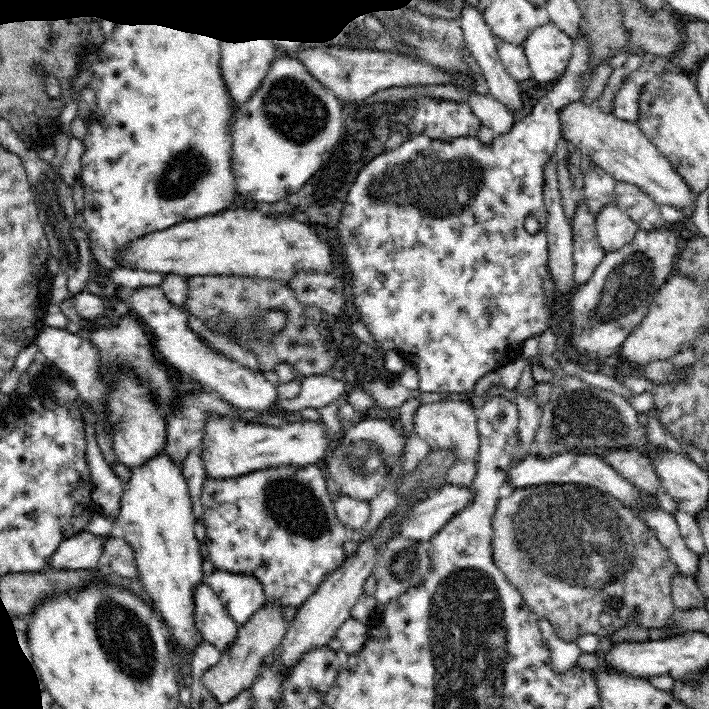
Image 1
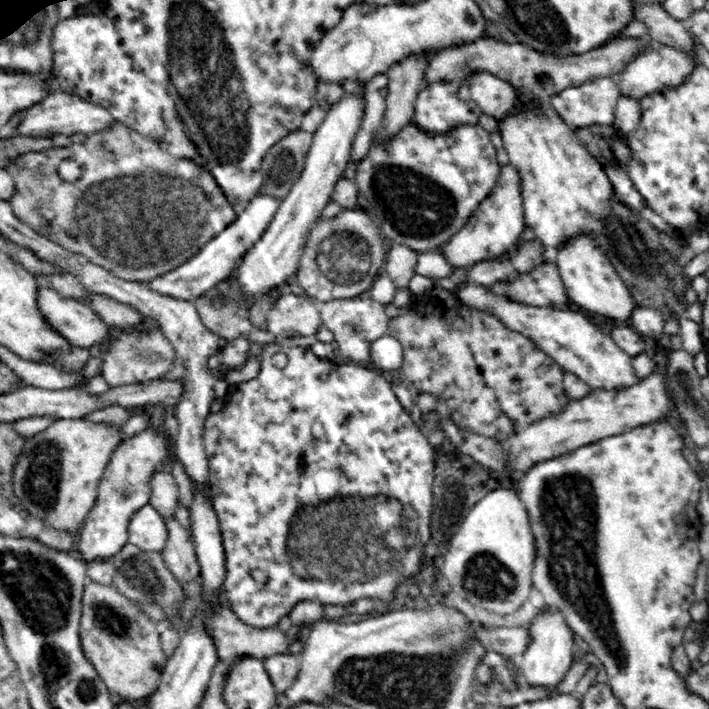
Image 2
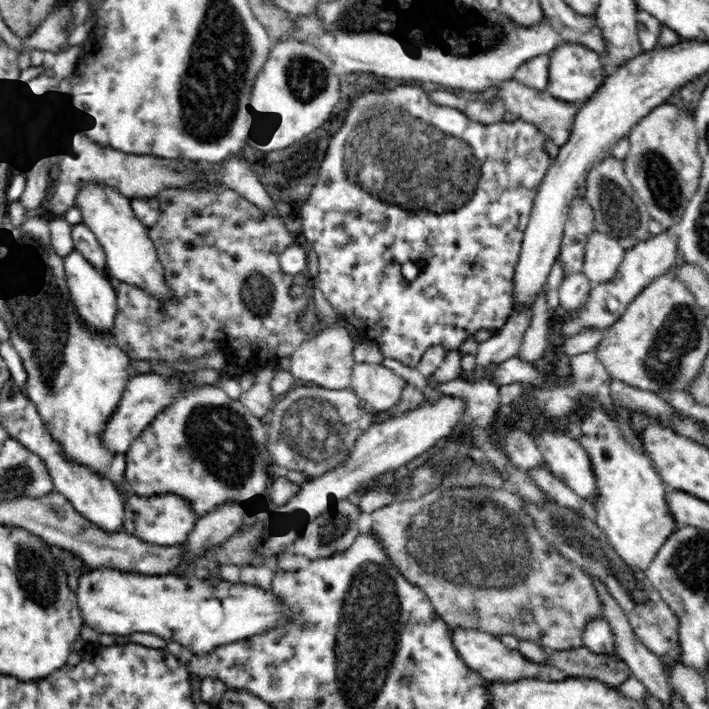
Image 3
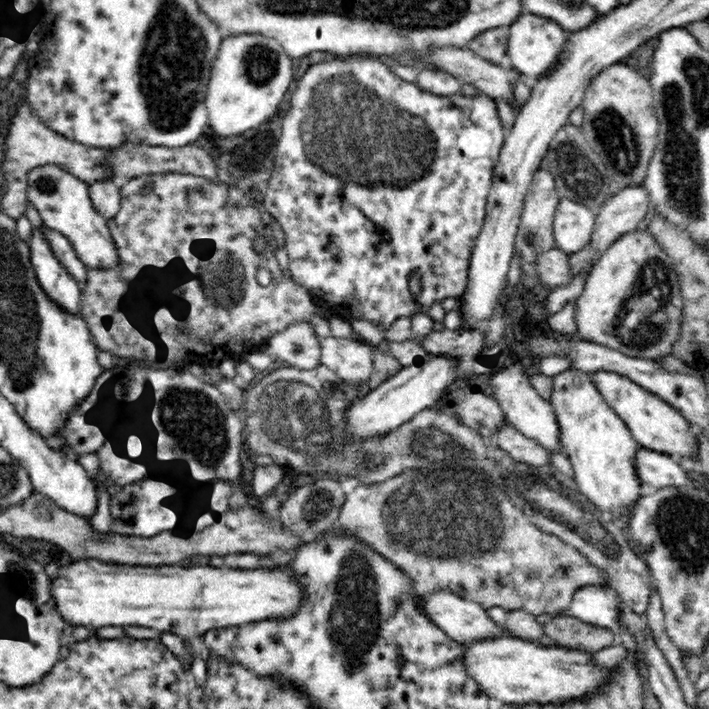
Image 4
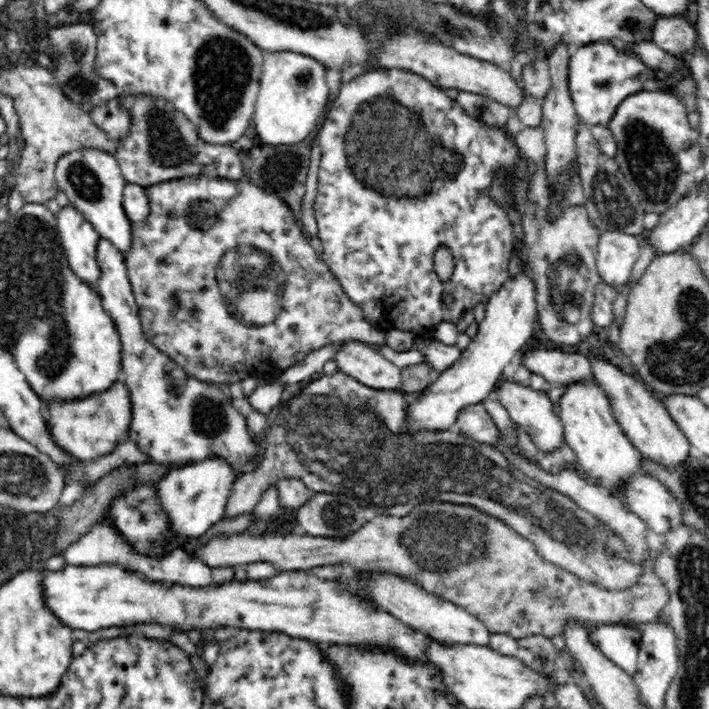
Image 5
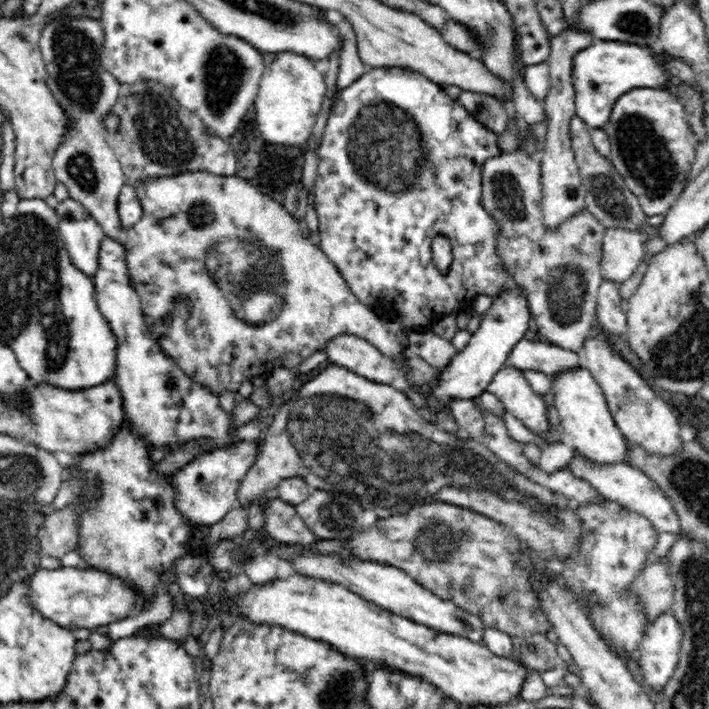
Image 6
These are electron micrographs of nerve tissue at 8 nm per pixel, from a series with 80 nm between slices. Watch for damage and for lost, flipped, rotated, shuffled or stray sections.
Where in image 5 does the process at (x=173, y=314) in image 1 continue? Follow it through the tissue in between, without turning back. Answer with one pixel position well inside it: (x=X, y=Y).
(x=92, y=180)

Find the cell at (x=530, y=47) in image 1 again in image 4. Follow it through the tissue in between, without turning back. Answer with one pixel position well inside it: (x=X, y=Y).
(x=535, y=43)

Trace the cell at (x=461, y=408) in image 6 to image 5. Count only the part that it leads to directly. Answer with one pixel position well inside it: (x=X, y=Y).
(x=473, y=422)

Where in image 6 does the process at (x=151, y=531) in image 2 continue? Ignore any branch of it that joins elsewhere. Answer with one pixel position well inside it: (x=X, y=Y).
(x=622, y=250)

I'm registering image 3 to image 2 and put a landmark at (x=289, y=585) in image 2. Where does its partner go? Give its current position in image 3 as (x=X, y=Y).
(x=490, y=148)

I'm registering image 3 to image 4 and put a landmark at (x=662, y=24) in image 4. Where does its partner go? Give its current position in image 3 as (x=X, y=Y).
(x=708, y=63)

